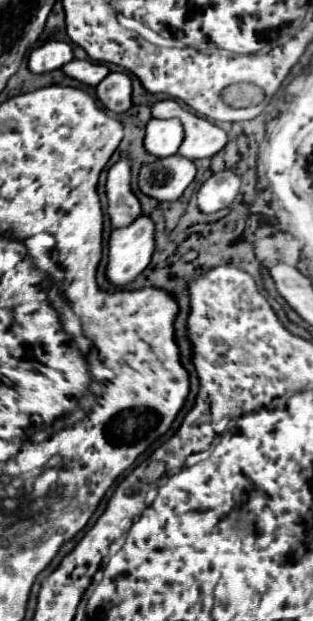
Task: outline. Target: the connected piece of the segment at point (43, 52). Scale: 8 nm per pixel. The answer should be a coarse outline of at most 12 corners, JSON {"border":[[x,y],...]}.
{"border":[[48,41],[28,57],[32,73],[64,67],[74,59],[64,41]]}

